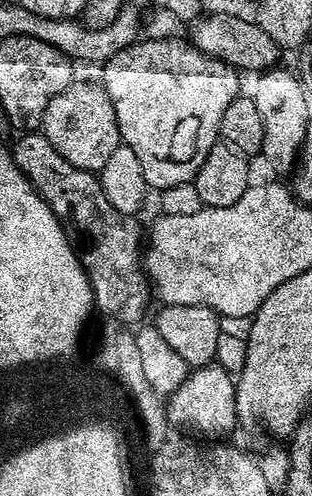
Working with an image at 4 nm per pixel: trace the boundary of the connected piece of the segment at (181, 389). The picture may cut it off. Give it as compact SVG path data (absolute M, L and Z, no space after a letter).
M219 364L196 367L178 388L168 395L165 404L166 421L183 432L207 440L221 440L238 425L235 385L232 375Z

